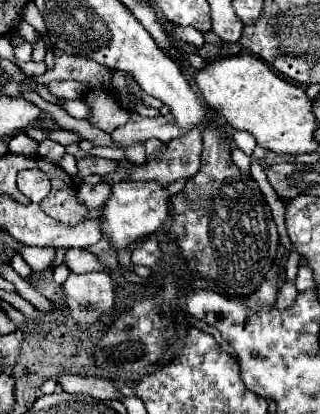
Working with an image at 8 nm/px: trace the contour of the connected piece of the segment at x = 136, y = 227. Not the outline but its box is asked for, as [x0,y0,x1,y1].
[99,181,169,251]

